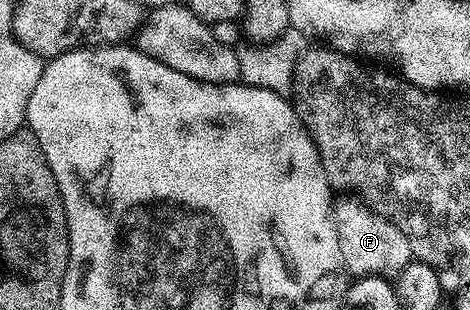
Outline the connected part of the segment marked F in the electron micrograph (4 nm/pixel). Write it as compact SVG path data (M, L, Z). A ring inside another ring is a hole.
M358 200L342 202L333 207L334 227L340 240L340 256L346 265L347 275L355 279L383 277L393 279L412 260L410 241L396 224Z

